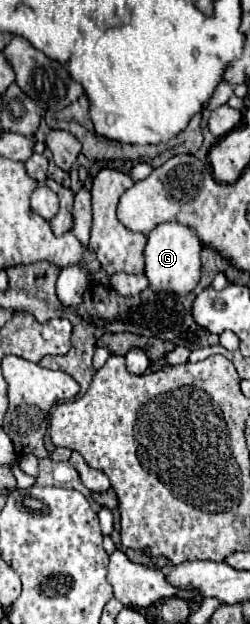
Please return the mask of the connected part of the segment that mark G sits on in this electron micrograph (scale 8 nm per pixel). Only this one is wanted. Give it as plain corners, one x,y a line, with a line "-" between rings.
179,222
159,224
149,232
145,246
145,274
149,278
149,288
175,294
191,292
201,276
201,252
203,244
193,228

